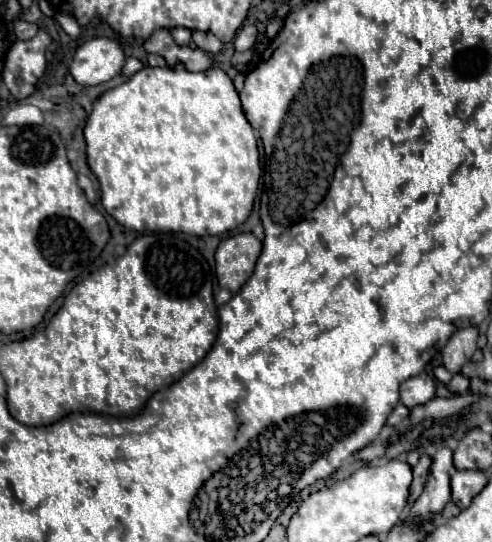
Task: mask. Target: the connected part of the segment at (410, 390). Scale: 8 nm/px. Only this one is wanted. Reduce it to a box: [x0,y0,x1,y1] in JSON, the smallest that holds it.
[401,373,435,411]

